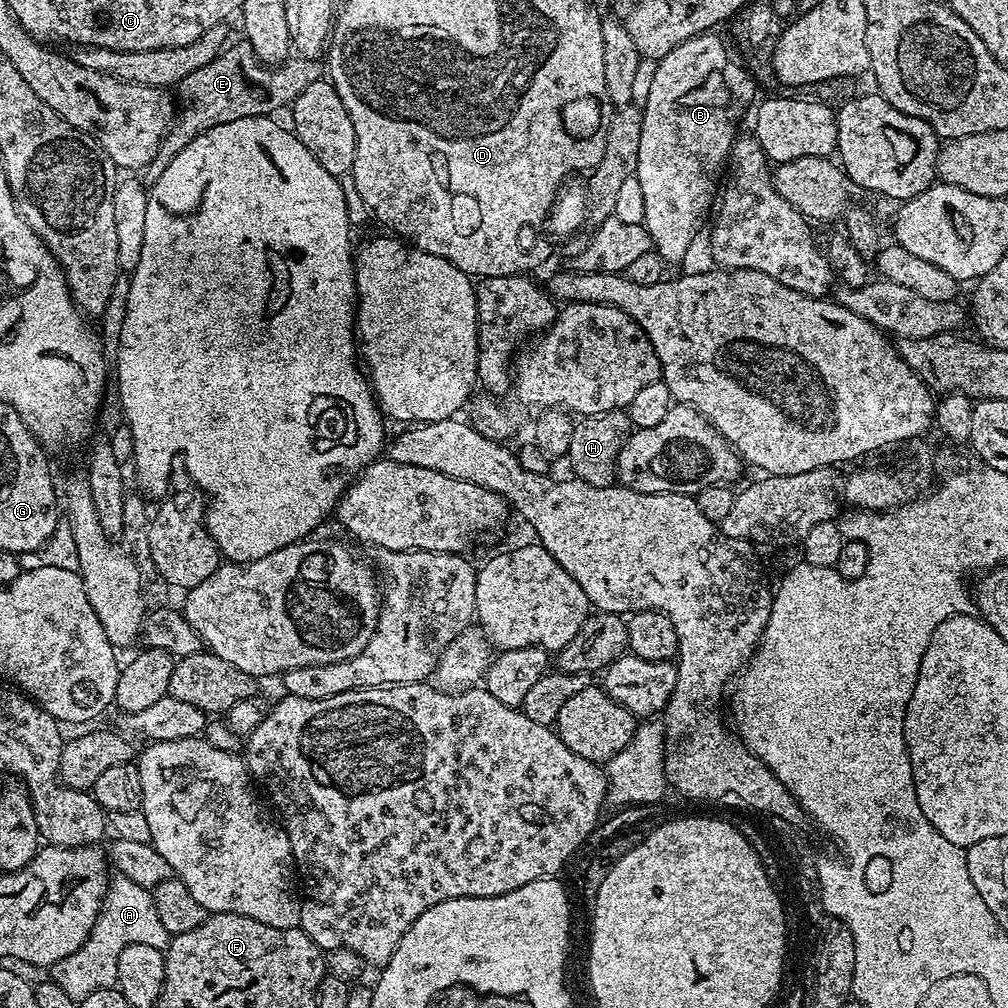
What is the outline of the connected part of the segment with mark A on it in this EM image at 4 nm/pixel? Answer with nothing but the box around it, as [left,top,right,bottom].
[50,872,171,1002]

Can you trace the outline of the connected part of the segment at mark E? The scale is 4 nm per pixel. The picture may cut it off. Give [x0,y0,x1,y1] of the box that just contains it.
[142,42,322,185]

